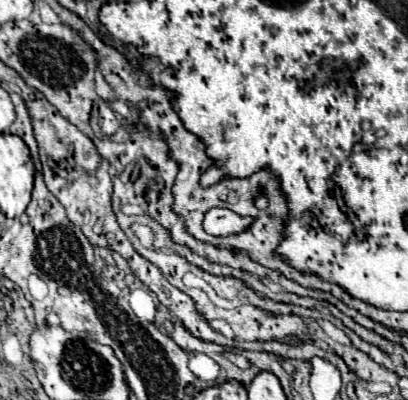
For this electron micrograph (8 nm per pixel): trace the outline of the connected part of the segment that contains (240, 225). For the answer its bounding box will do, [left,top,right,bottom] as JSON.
[204,208,252,236]

